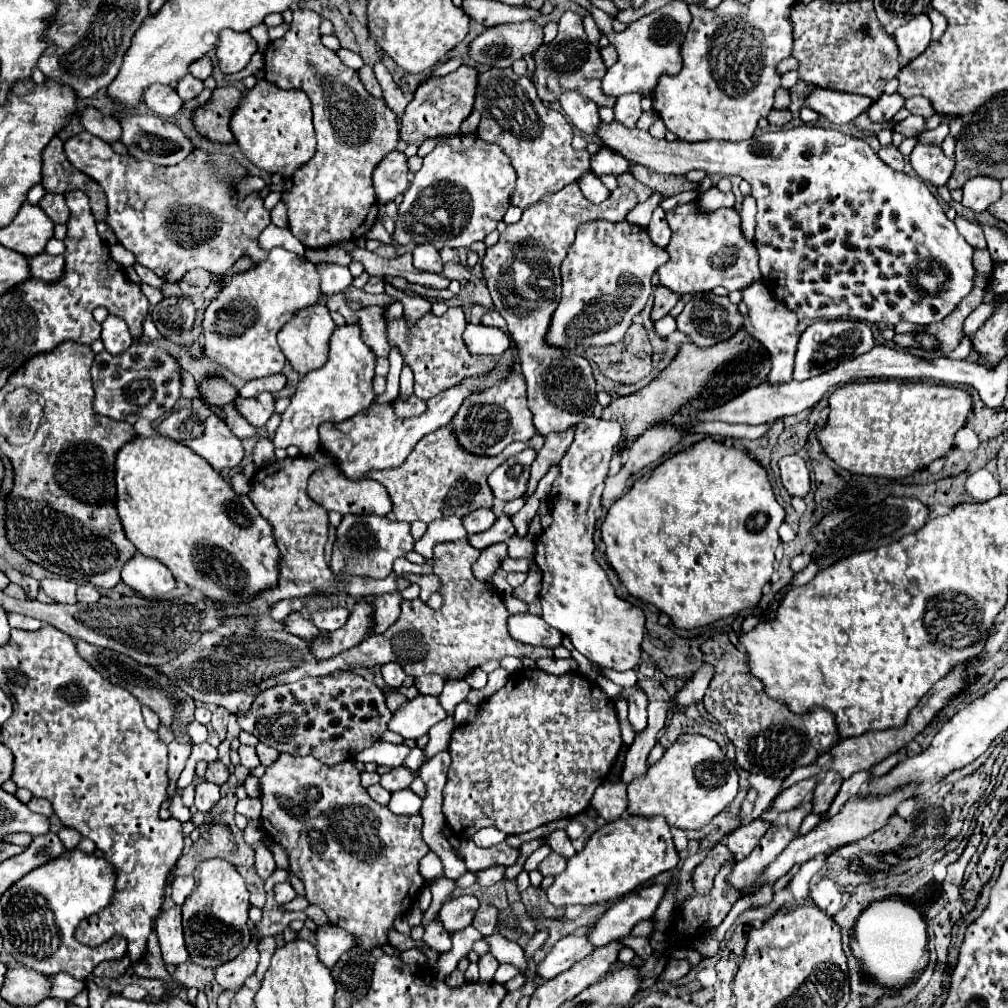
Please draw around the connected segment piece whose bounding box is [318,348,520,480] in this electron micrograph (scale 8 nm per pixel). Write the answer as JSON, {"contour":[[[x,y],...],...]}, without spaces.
{"contour":[[[516,348],[506,350],[500,358],[498,364],[492,372],[488,372],[486,376],[472,376],[462,380],[460,384],[440,392],[438,396],[428,400],[428,410],[424,412],[424,416],[416,416],[416,418],[396,418],[392,412],[390,404],[378,404],[374,402],[368,412],[358,412],[356,416],[352,416],[352,420],[344,420],[340,424],[322,424],[318,428],[320,432],[320,448],[324,448],[338,464],[338,468],[344,472],[344,476],[356,480],[362,478],[368,470],[372,468],[394,468],[400,462],[404,462],[404,458],[410,454],[410,450],[416,446],[416,442],[426,436],[428,432],[434,432],[436,428],[448,424],[456,412],[460,410],[462,402],[466,398],[470,398],[472,394],[480,394],[484,392],[484,388],[492,388],[500,382],[504,382],[508,378],[508,372],[516,370],[520,366],[520,356]]]}

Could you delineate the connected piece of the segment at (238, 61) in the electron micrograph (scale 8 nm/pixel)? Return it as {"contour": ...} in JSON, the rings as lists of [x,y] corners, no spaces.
{"contour":[[[220,32],[220,42],[216,46],[218,66],[224,74],[240,72],[256,52],[256,40],[248,32]]]}

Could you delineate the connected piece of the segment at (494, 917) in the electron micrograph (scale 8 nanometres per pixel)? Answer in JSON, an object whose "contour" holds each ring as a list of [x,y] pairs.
{"contour":[[[480,906],[472,926],[482,934],[482,936],[490,936],[496,932],[496,924],[498,924],[498,910],[494,906]]]}

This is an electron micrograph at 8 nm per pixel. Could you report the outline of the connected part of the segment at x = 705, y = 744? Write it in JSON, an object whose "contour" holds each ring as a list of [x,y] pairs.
{"contour":[[[680,734],[664,756],[648,772],[628,784],[628,814],[652,818],[662,814],[666,822],[682,830],[704,828],[738,794],[738,772],[720,746],[702,734]]]}

